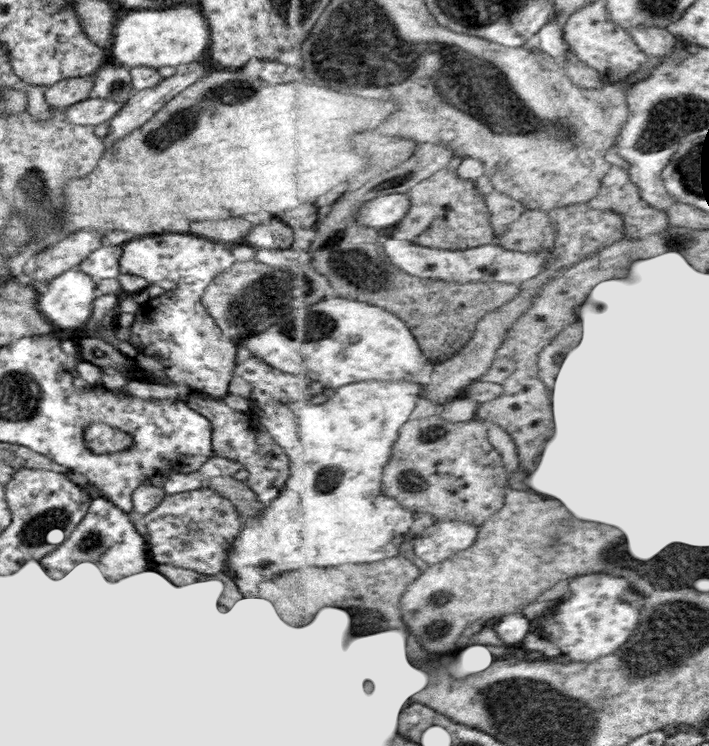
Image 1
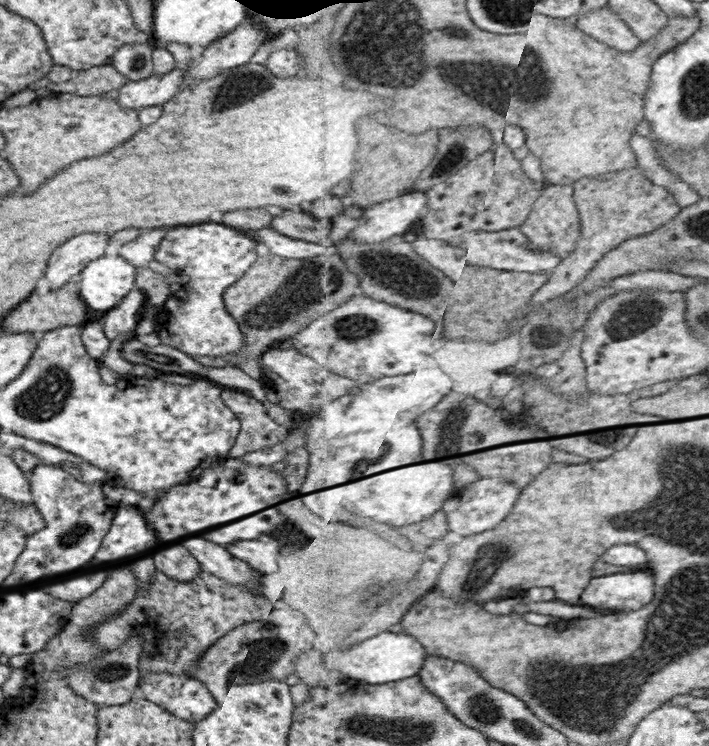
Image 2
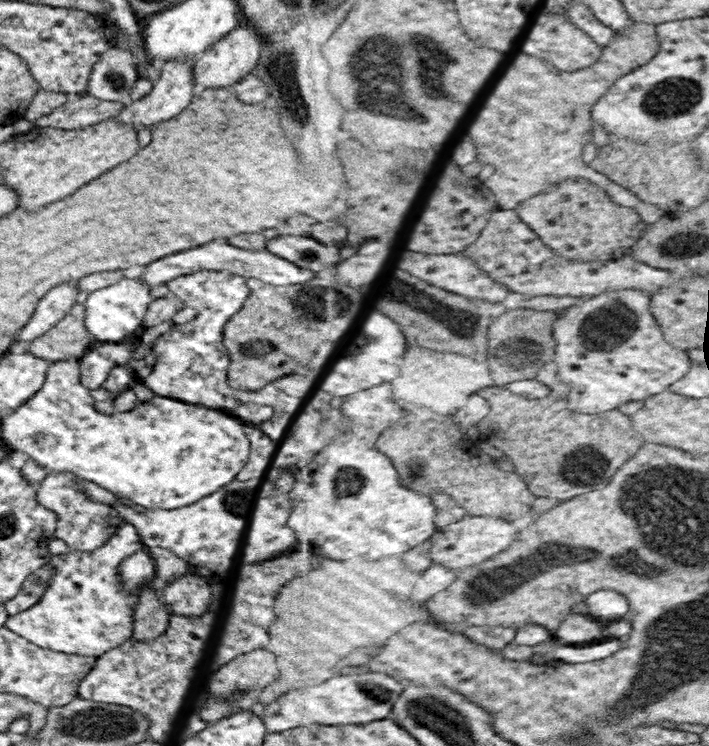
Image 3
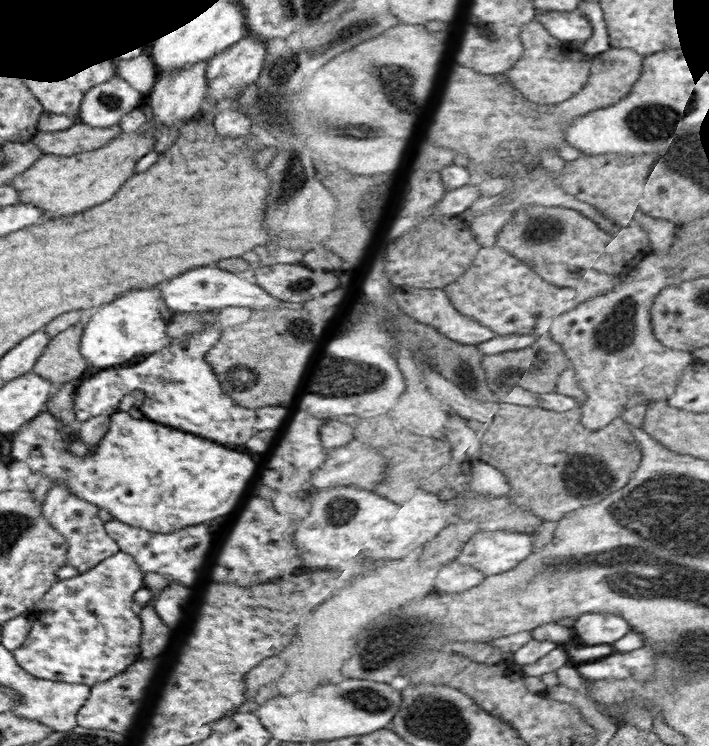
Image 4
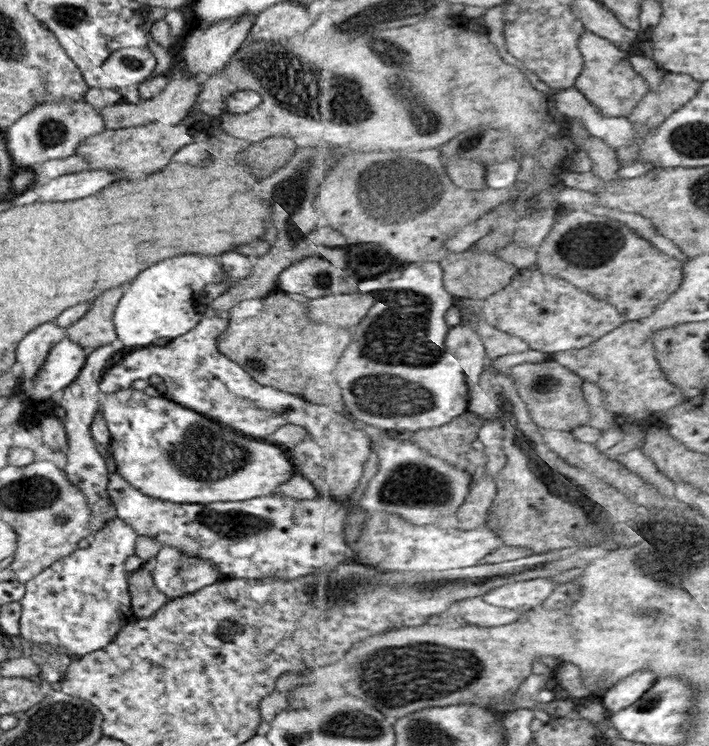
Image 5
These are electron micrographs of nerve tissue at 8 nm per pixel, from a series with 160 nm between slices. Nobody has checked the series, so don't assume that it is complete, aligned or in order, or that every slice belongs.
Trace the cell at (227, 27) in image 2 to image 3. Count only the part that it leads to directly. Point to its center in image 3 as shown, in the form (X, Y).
(182, 31)

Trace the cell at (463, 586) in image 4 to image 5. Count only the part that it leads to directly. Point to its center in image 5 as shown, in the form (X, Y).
(476, 611)

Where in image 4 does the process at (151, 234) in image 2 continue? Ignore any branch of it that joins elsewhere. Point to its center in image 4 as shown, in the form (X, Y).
(209, 289)

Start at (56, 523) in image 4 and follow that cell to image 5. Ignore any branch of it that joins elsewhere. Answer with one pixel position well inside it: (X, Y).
(86, 470)

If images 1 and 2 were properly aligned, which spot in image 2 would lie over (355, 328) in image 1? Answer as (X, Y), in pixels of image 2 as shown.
(381, 328)

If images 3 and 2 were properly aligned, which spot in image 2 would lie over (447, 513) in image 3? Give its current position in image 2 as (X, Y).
(472, 470)

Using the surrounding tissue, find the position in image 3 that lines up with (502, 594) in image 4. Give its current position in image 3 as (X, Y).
(501, 580)

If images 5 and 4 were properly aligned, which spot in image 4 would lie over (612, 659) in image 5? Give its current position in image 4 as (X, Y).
(608, 608)

